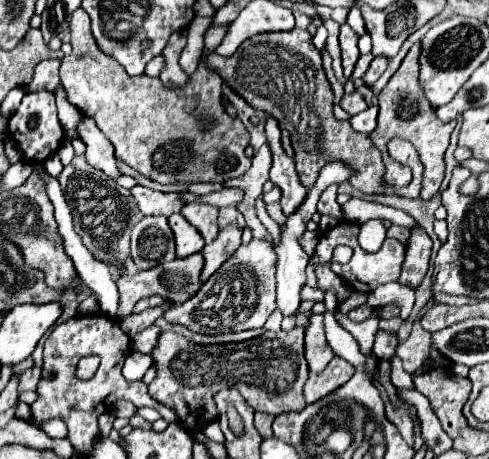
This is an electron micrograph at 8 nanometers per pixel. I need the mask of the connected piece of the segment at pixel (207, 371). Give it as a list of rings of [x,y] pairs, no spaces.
[[[300,326],[288,332],[280,330],[272,334],[272,338],[214,346],[192,344],[176,332],[162,332],[152,348],[152,358],[158,366],[158,374],[148,386],[150,396],[176,410],[180,424],[190,432],[202,430],[218,418],[214,394],[228,386],[238,388],[256,412],[278,416],[290,410],[300,412],[306,406],[302,388],[308,380],[308,366],[304,358],[304,330]]]

